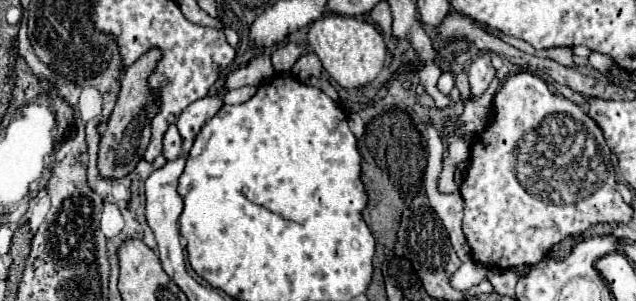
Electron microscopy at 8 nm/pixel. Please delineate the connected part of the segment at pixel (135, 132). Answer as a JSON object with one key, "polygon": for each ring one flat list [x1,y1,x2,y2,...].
{"polygon":[[150,49,150,53,144,53,138,61,134,61,134,65,130,65,124,71,122,89,116,107,108,119,108,127,100,141,98,169,102,177,124,177,130,171,134,171,138,161,144,157,144,151,150,143,150,123,158,113,156,93,148,87,148,77,150,73,154,73,154,65,158,65,158,57,162,57,162,53,158,53,158,49]]}

